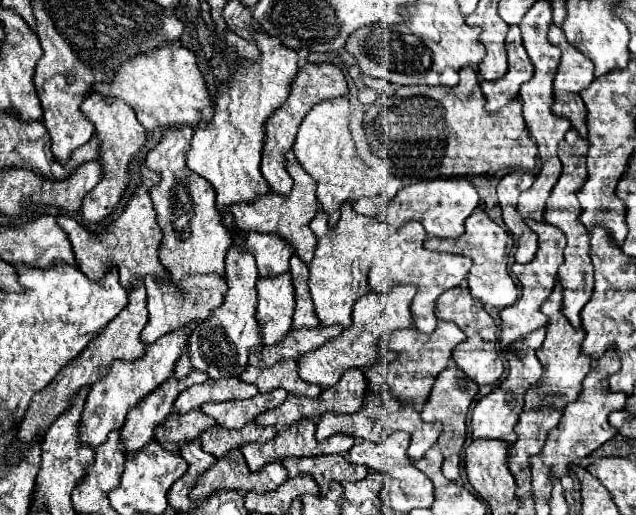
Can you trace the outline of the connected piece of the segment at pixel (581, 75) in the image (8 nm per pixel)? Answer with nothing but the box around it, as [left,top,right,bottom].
[548,25,594,137]

